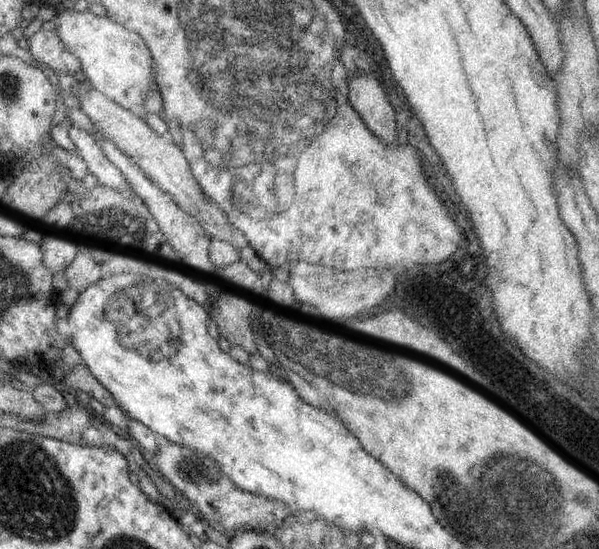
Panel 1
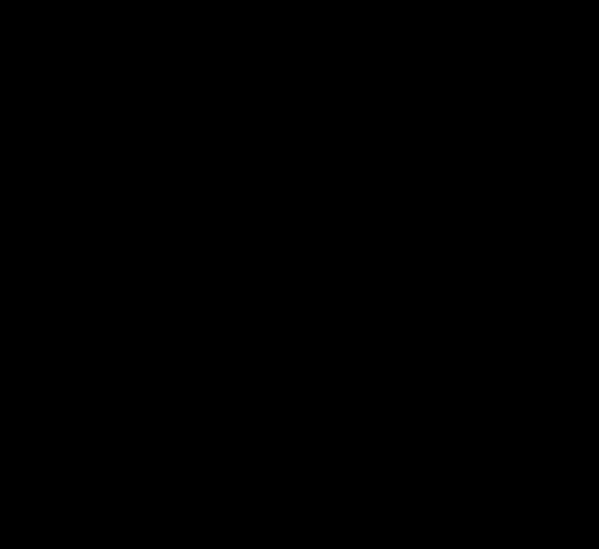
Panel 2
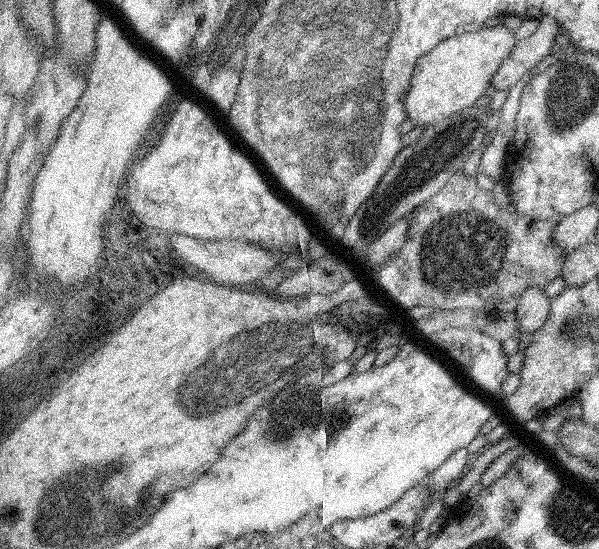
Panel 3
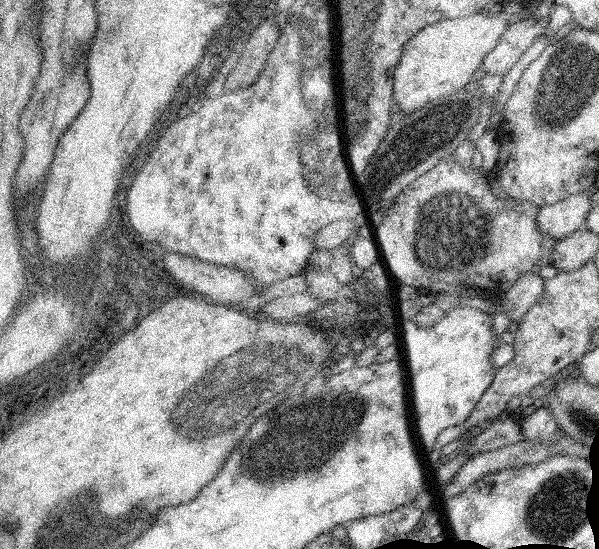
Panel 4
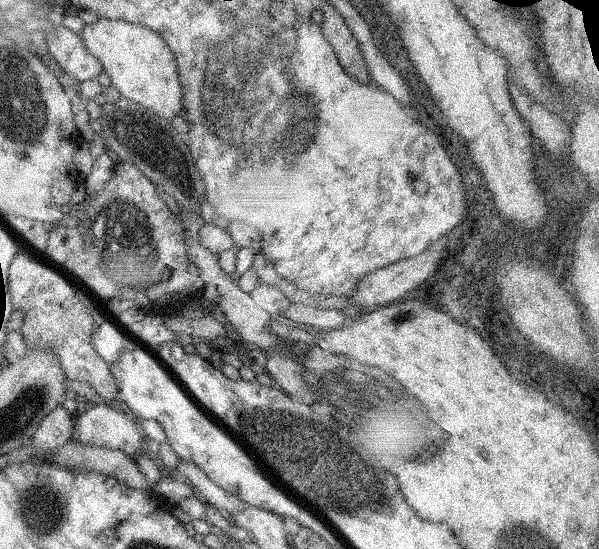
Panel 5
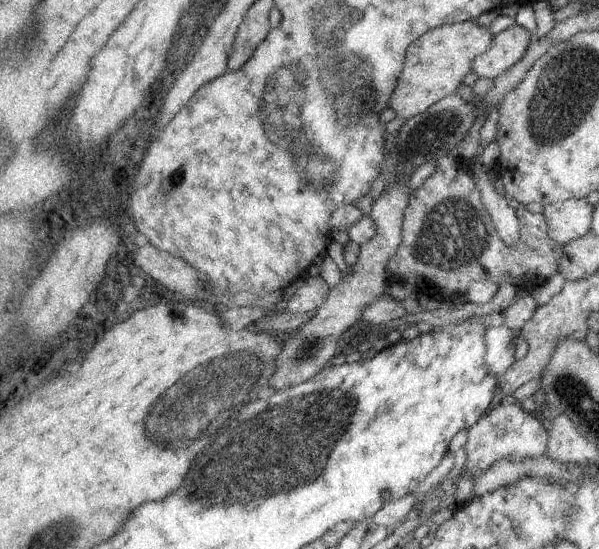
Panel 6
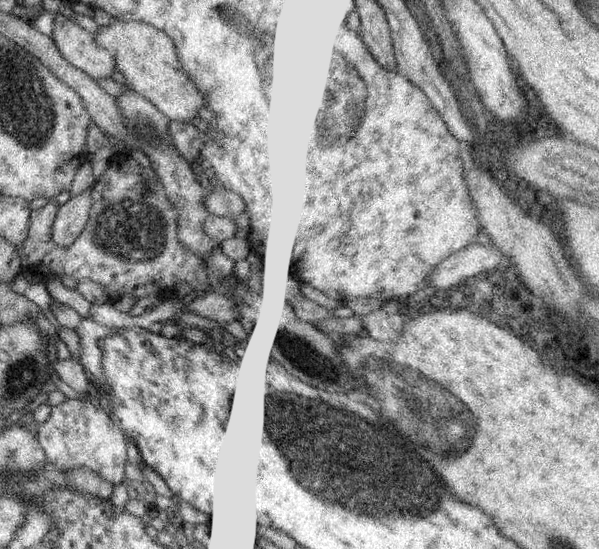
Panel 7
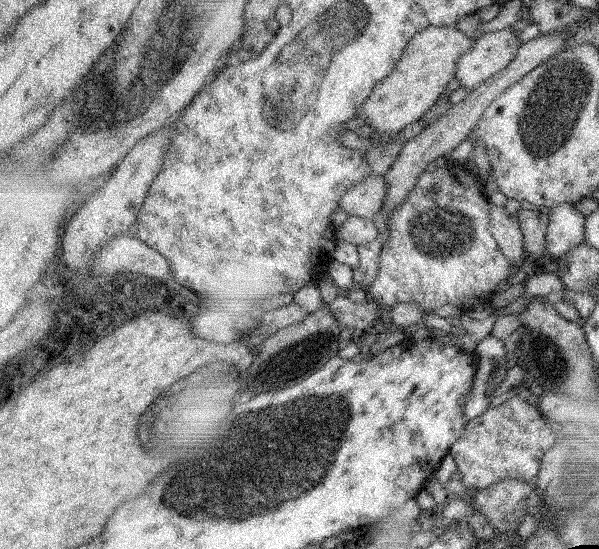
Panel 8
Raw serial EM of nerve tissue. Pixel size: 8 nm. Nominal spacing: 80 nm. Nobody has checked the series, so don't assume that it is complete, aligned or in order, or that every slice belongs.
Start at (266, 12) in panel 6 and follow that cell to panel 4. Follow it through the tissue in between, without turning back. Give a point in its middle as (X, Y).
(254, 57)

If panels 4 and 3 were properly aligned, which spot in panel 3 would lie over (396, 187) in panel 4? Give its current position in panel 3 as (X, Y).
(397, 211)

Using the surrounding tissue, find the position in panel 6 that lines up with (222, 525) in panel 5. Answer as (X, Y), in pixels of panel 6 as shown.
(397, 534)

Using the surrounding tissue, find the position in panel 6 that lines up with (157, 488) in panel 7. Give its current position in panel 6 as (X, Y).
(426, 491)

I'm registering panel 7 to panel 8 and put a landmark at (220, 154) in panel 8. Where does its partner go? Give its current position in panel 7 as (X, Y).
(393, 157)

